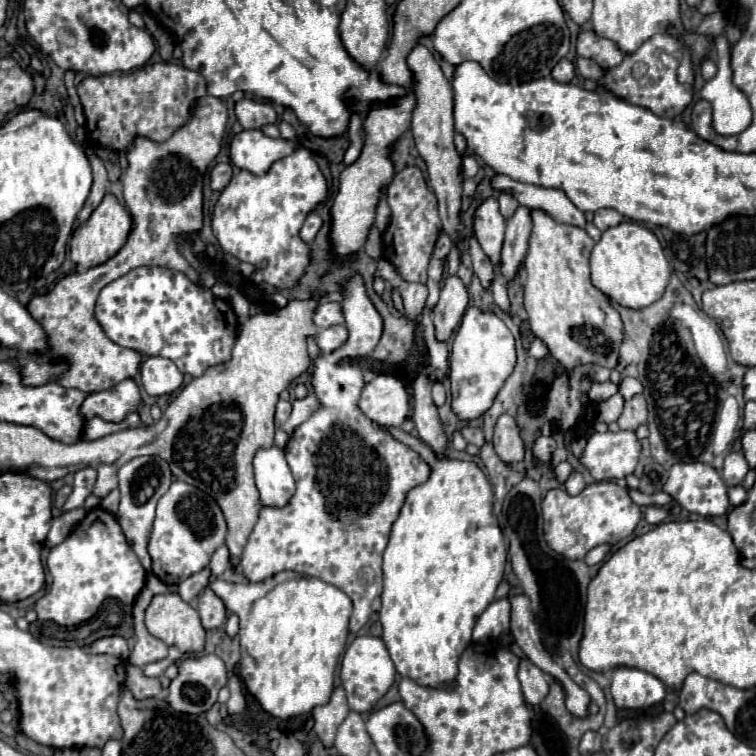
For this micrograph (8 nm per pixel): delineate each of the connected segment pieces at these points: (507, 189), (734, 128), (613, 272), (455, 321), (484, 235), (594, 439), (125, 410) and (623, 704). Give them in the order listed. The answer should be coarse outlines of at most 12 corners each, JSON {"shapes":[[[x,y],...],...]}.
{"shapes":[[[501,173],[491,187],[529,209],[543,209],[559,223],[585,227],[559,189],[519,183]],[[725,35],[717,37],[717,75],[701,97],[713,107],[713,129],[739,135],[751,105],[731,81]],[[623,221],[591,251],[591,281],[629,309],[655,303],[671,269],[657,237]],[[447,277],[433,307],[437,341],[449,341],[467,309],[461,279]],[[495,197],[479,203],[473,235],[493,263],[499,263],[505,219]],[[635,431],[593,433],[581,463],[595,481],[637,467]],[[127,379],[89,393],[79,409],[85,421],[119,423],[139,413],[139,387]],[[631,667],[613,671],[611,695],[619,709],[647,709],[665,685]]]}

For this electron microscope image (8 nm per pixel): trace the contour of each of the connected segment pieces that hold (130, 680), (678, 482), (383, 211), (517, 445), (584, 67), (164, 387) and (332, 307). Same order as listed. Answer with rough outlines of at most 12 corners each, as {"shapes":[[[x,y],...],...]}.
{"shapes":[[[127,665],[125,685],[139,701],[163,695],[157,679]],[[677,463],[667,491],[703,517],[729,511],[727,485],[705,463]],[[385,191],[377,207],[377,229],[383,231],[389,223],[389,205],[385,203]],[[515,417],[497,419],[493,447],[509,465],[523,459]],[[579,57],[577,71],[585,79],[601,81],[605,69],[591,59]],[[147,357],[141,381],[149,395],[181,387],[183,373],[165,357]],[[323,303],[313,321],[319,329],[343,325],[341,303]]]}

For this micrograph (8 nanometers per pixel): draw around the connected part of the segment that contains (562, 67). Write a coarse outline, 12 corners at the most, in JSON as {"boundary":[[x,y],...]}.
{"boundary":[[569,59],[559,61],[553,79],[569,83],[575,77],[575,65]]}

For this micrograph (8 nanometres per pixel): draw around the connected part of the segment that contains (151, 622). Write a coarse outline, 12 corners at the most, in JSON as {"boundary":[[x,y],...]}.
{"boundary":[[179,593],[145,609],[151,635],[183,653],[205,643],[199,613]]}

